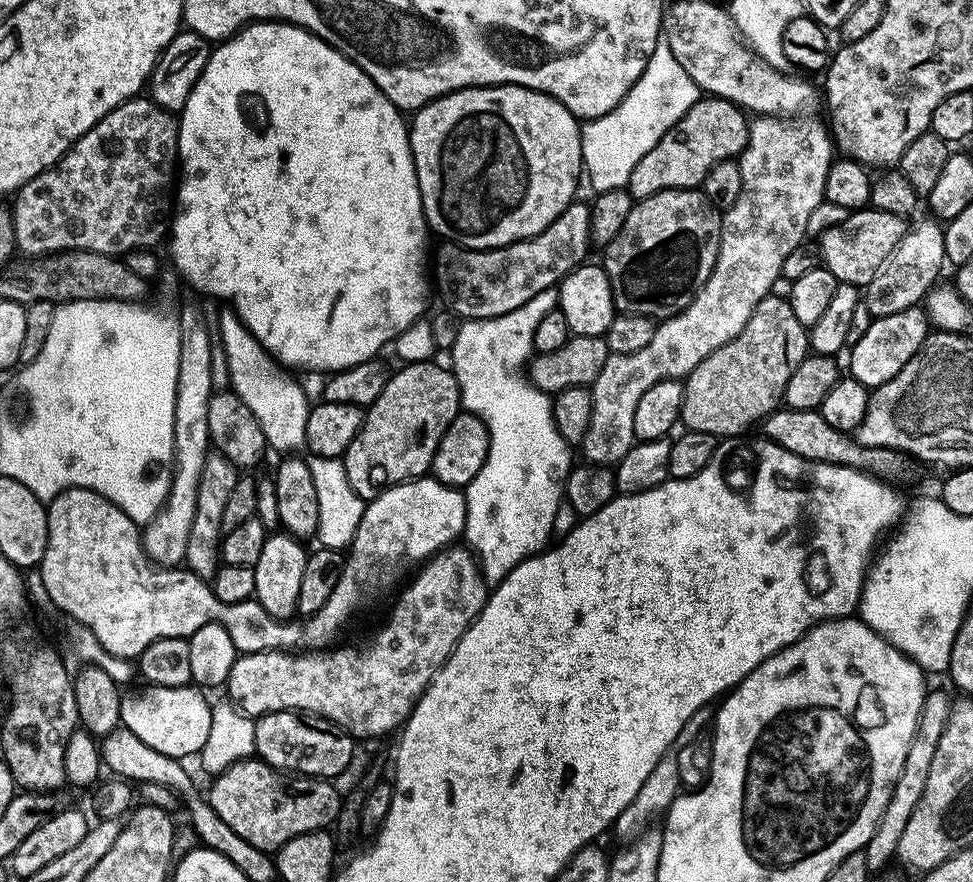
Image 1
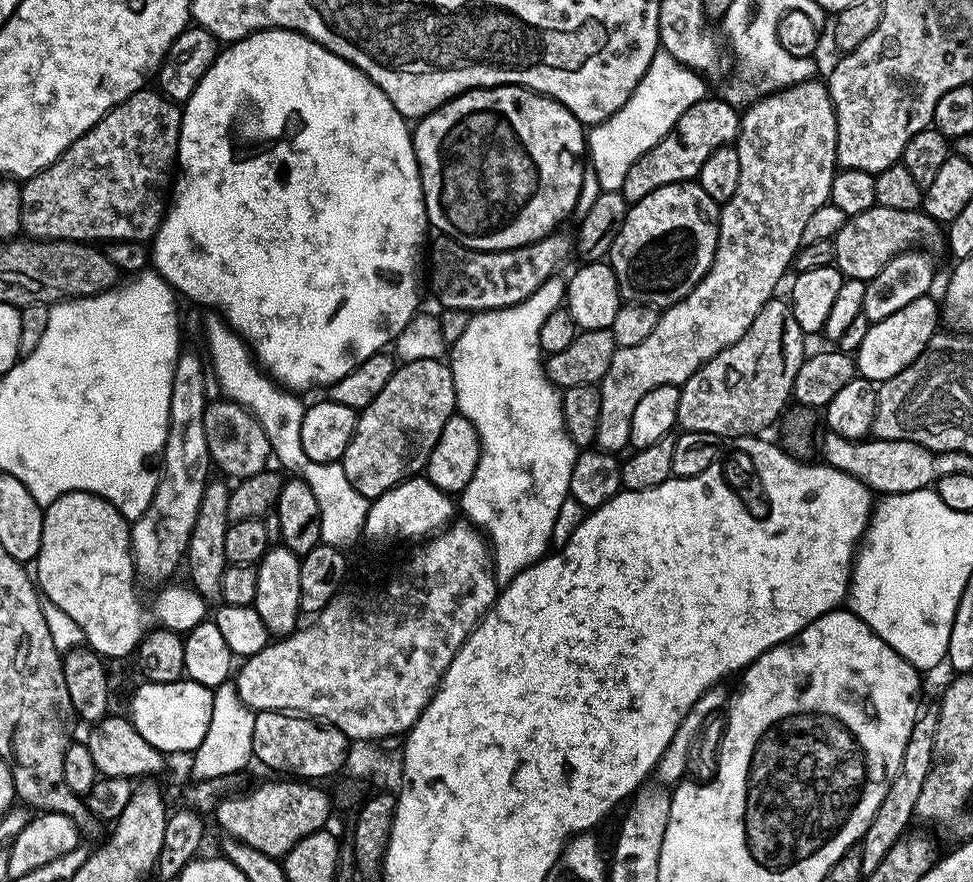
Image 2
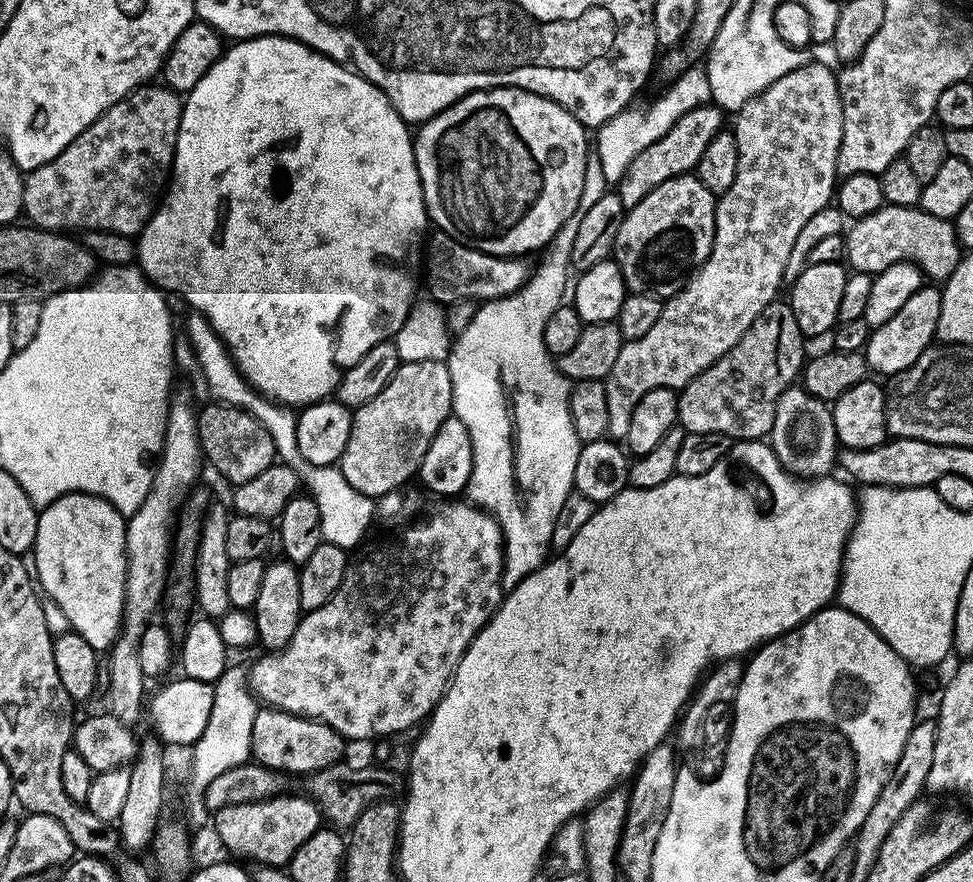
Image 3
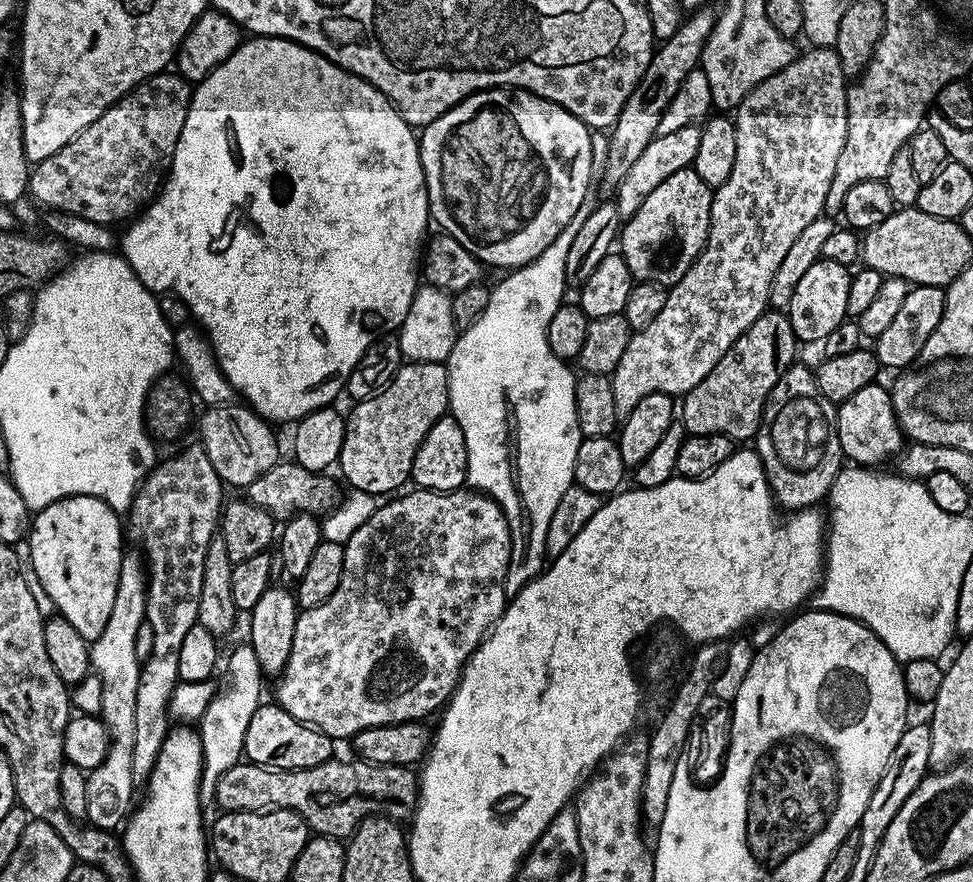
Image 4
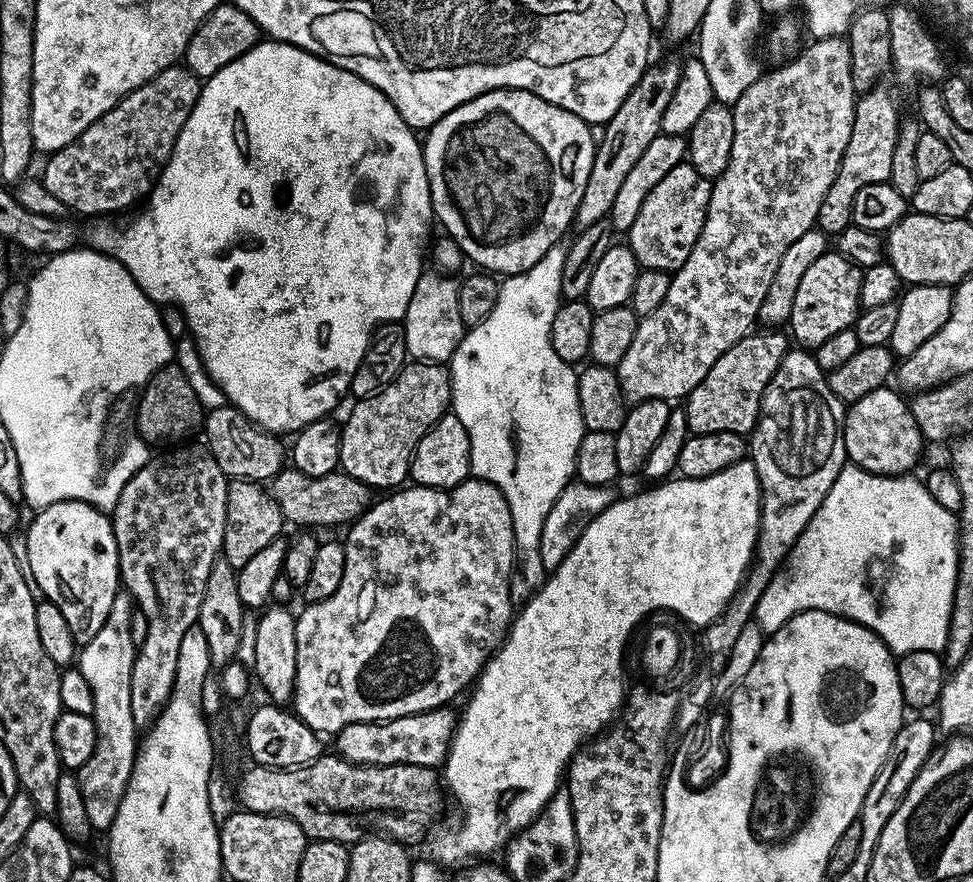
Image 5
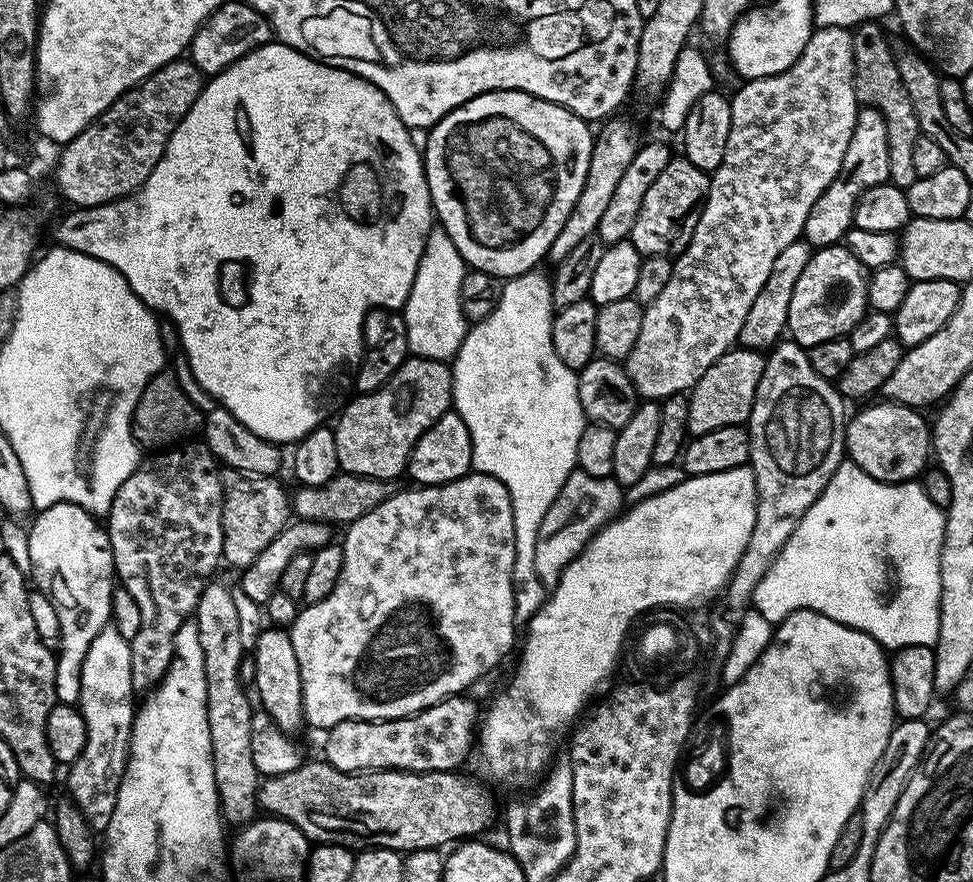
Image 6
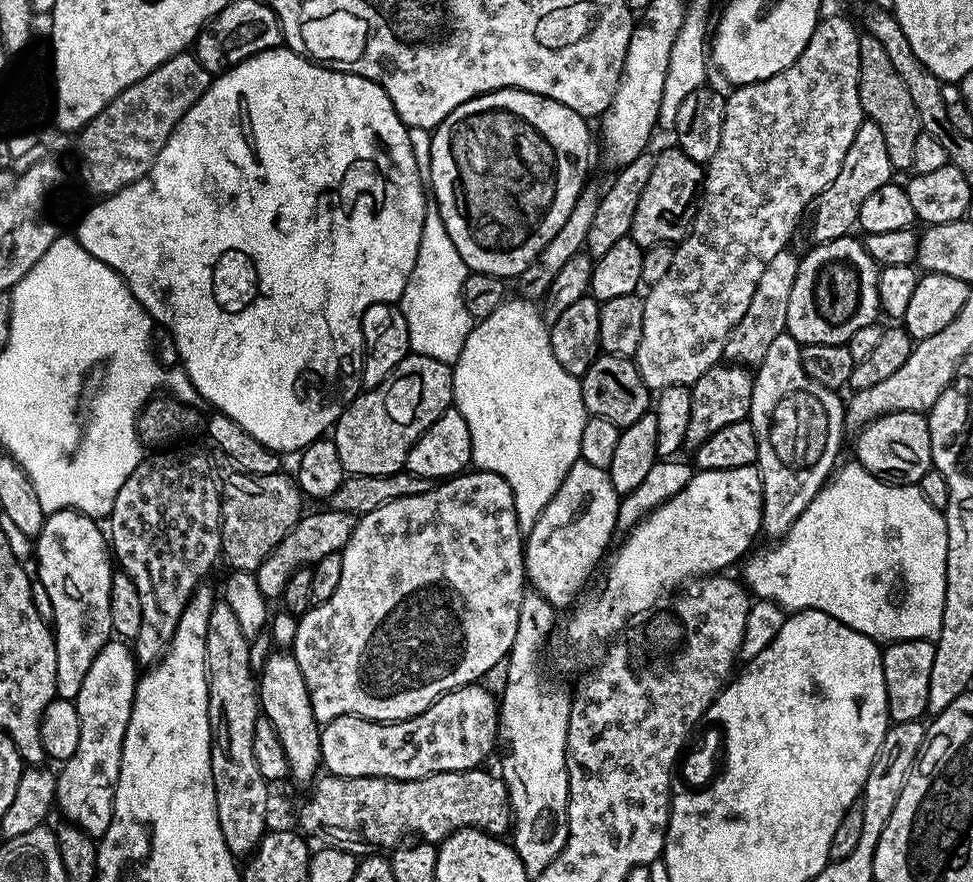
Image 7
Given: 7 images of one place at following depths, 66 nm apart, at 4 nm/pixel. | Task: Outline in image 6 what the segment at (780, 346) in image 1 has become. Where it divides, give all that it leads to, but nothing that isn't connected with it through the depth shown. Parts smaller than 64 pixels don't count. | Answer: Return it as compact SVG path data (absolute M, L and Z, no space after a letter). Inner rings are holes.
M733 346L714 362L714 366L710 366L710 370L706 370L706 374L702 374L702 378L691 388L688 396L689 437L701 436L722 426L747 425L758 382L764 373L765 359L763 351Z

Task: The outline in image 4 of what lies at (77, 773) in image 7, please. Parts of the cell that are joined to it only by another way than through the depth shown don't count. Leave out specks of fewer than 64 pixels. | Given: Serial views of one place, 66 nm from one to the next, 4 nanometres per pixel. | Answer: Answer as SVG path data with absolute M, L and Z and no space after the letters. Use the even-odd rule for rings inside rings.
M125 551L120 563L118 590L114 594L114 610L110 610L110 618L102 634L90 644L91 671L100 682L100 716L108 728L109 742L106 758L102 758L98 767L88 772L86 814L91 827L109 830L119 829L127 821L134 808L132 790L137 787L133 773L134 704L142 661L134 650L134 638L138 638L138 626L142 626L147 614L148 578L145 561L141 553L136 552Z

